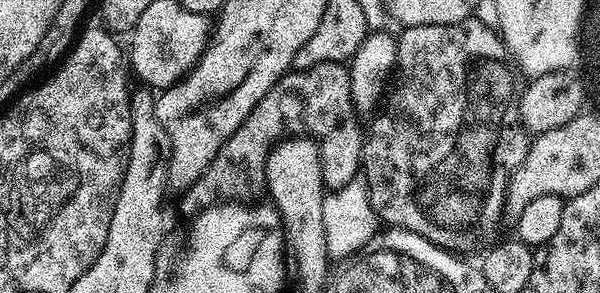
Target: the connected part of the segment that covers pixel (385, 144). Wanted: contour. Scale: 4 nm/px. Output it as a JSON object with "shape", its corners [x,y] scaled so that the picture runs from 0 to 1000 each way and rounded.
{"shape":[[[778,61],[753,75],[750,85],[697,85],[668,99],[670,123],[662,126],[663,212],[660,270],[655,276],[655,287],[658,283],[657,317],[652,328],[648,317],[642,331],[640,365],[622,399],[625,410],[617,423],[617,451],[613,437],[608,454],[603,481],[603,553],[600,563],[602,584],[607,590],[610,645],[617,652],[617,686],[623,706],[623,727],[628,730],[638,768],[652,778],[672,778],[682,792],[700,799],[707,812],[713,812],[713,826],[720,826],[728,846],[742,846],[743,857],[758,867],[773,867],[770,860],[795,826],[797,805],[807,802],[832,741],[838,741],[843,631],[850,625],[850,597],[867,570],[877,536],[873,485],[850,478],[850,505],[843,505],[843,498],[830,505],[833,464],[840,444],[840,389],[847,369],[863,369],[867,328],[860,300],[857,314],[857,259],[850,249],[853,218],[847,201],[843,147],[837,140],[835,119],[818,85],[817,99],[807,72],[790,65]]]}

